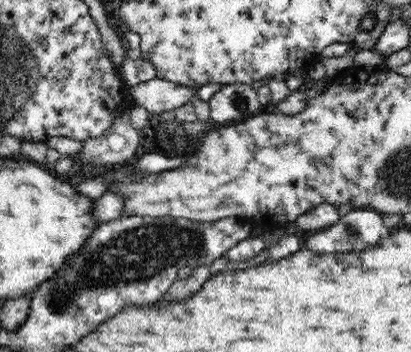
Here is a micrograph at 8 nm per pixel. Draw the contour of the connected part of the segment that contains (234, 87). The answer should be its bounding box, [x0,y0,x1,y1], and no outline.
[209,82,260,123]

